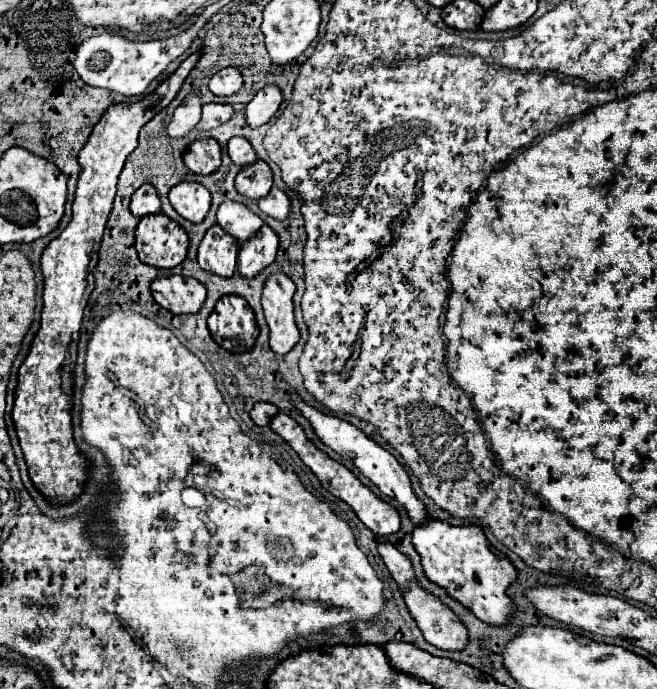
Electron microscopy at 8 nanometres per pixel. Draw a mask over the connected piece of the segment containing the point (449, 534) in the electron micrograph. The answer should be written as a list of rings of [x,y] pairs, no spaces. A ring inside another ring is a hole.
[[[429,520],[413,530],[413,546],[421,554],[427,578],[443,586],[455,600],[475,612],[479,620],[503,624],[515,612],[515,602],[507,594],[507,588],[517,580],[517,570],[507,556],[485,540],[479,526],[449,526],[439,520]]]

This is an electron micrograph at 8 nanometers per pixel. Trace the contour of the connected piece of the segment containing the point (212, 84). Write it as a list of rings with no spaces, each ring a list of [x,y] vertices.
[[[227,66],[223,70],[219,70],[211,80],[209,80],[209,90],[215,96],[231,96],[235,92],[239,92],[243,86],[243,76],[237,68]]]

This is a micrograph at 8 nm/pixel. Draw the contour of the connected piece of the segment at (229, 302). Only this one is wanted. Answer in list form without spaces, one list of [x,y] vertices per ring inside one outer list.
[[[223,296],[207,324],[213,340],[229,352],[249,352],[259,336],[255,314],[241,296]]]

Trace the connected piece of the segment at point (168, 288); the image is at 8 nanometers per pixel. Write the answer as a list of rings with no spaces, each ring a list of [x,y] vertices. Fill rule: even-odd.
[[[163,276],[151,284],[151,294],[159,306],[173,314],[195,314],[205,304],[207,288],[195,278]]]

